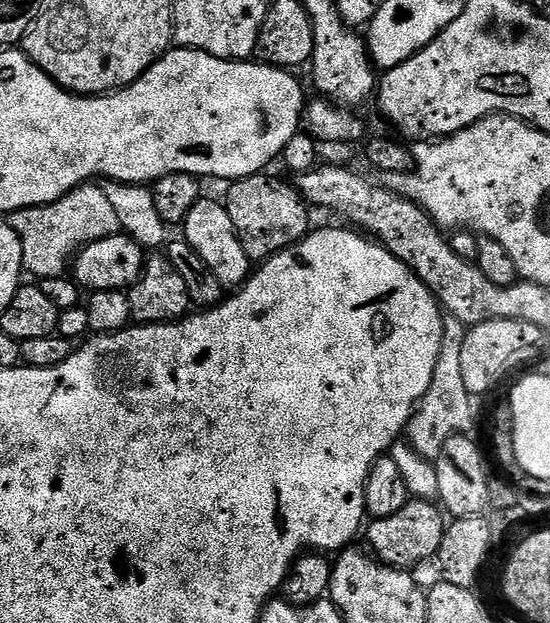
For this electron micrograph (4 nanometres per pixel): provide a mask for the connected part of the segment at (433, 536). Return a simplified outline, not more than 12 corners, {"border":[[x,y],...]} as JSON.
{"border":[[410,499],[370,520],[363,537],[377,560],[408,570],[436,558],[446,514]]}

